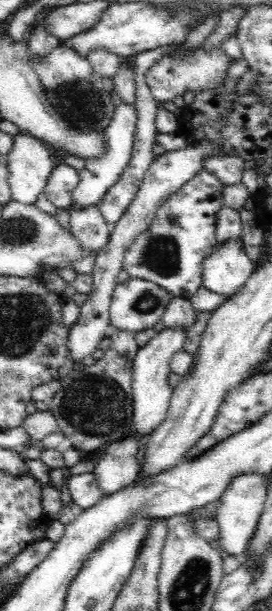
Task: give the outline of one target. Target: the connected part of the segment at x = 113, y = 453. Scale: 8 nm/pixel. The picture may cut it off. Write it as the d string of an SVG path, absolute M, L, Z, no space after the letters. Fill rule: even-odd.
M134 435L115 440L103 447L103 454L95 462L92 473L105 495L129 486L140 476L138 443L138 436Z

